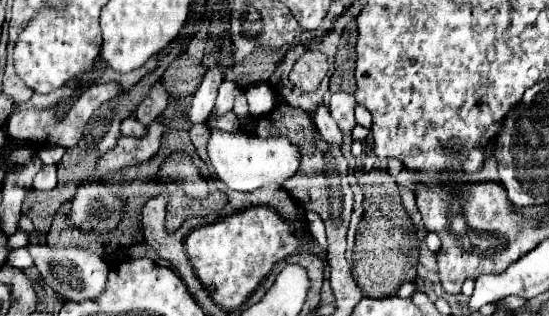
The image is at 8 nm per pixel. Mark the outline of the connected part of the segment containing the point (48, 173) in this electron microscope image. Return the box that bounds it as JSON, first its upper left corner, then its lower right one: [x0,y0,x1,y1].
[32,165,56,191]

